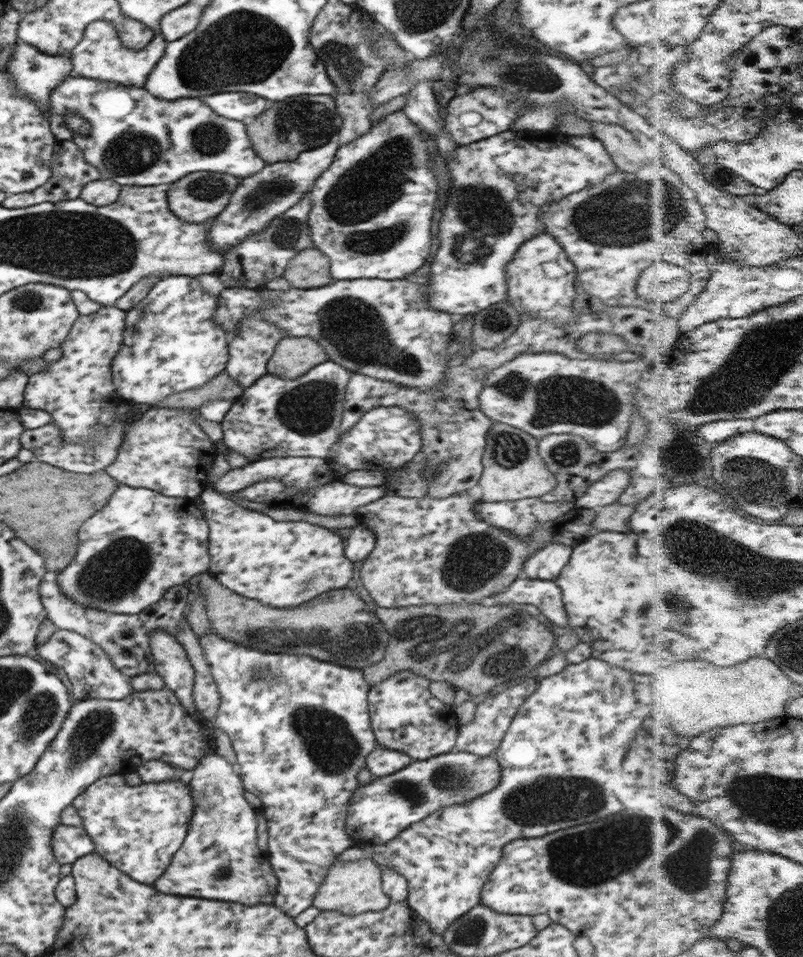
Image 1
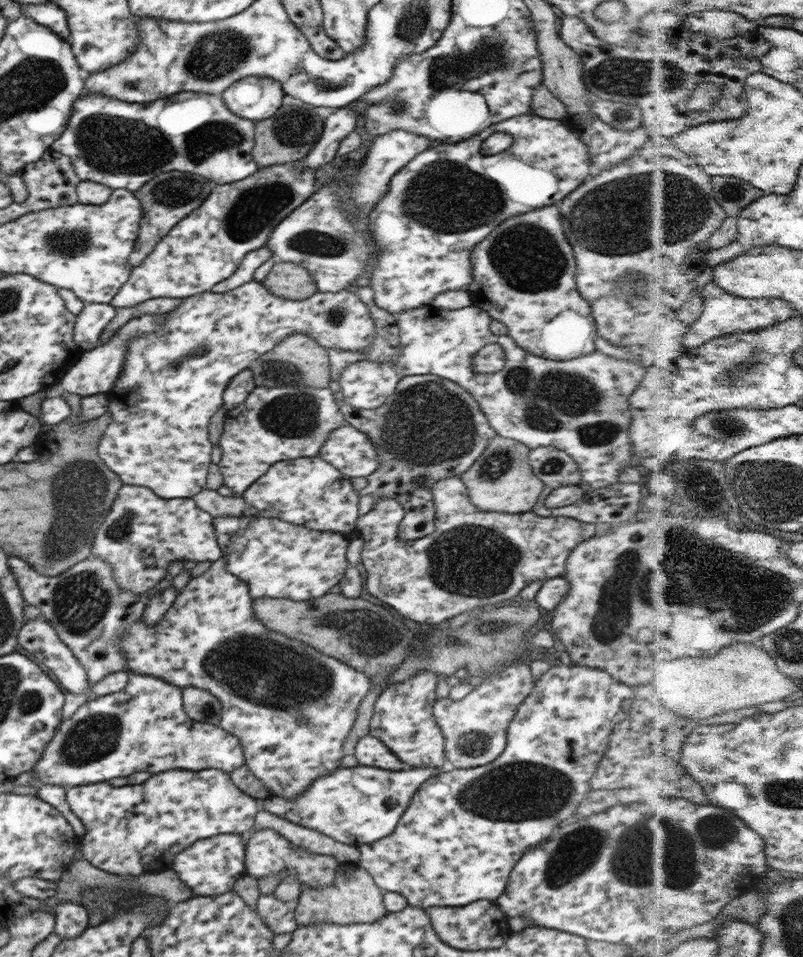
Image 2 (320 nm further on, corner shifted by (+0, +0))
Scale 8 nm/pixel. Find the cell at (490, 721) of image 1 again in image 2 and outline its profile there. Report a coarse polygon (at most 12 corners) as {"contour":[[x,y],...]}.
{"contour":[[524,664],[485,676],[432,715],[451,768],[503,752],[534,682]]}

